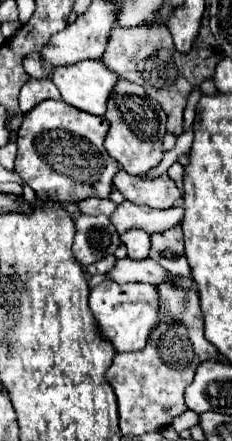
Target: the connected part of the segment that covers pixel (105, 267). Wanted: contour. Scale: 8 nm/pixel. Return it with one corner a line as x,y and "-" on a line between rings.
103,258
100,261
90,265
87,267
87,271
91,276
97,274
105,274
112,269
115,265
117,259
116,258

